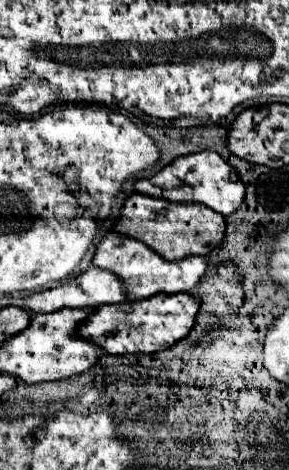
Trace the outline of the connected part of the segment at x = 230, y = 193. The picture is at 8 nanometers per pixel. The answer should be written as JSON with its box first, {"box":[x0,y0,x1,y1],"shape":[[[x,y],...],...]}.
{"box":[136,151,246,217],"shape":[[[200,151],[186,157],[178,157],[164,169],[160,169],[154,177],[140,179],[136,183],[136,191],[150,197],[164,197],[168,201],[204,203],[206,207],[222,213],[224,217],[240,209],[246,197],[246,187],[238,177],[238,171],[230,163],[226,163],[216,151]]]}

